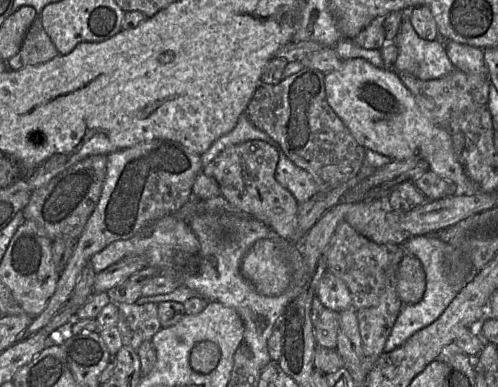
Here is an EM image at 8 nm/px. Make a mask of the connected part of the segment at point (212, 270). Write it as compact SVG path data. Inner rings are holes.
M192 197L178 211L149 224L133 237L112 242L103 250L93 255L90 259L90 263L94 271L99 273L124 257L142 256L146 259L147 266L156 267L159 270L160 275L174 279L181 286L194 290L198 296L204 298L208 302L219 302L235 309L244 324L243 342L251 349L257 367L263 369L271 362L267 349L267 340L270 337L274 326L277 325L280 320L287 304L291 301L290 299L294 298L296 295L299 286L294 289L294 283L292 283L294 278L293 273L291 283L283 293L277 296L262 295L244 278L240 270L240 265L245 254L258 240L272 239L284 250L287 245L297 244L283 239L263 222L253 218L245 212L231 213L201 209L202 206L205 205L203 203L204 201L204 199L195 199Z

